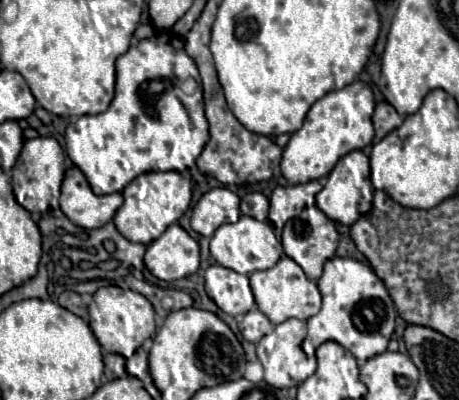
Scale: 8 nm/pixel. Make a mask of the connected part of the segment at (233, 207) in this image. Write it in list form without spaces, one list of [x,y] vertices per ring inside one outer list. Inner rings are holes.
[[[215,187],[207,191],[193,209],[191,227],[199,235],[211,237],[217,227],[235,223],[239,219],[239,197],[227,187]]]

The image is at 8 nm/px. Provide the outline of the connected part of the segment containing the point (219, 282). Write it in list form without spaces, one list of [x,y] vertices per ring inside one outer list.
[[[211,265],[205,271],[207,295],[217,303],[217,307],[229,315],[243,315],[255,307],[255,299],[249,287],[249,277],[239,275],[233,269]]]

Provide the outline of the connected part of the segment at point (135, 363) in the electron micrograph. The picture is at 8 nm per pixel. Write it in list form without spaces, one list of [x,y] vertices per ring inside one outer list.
[[[139,347],[133,357],[127,359],[127,373],[137,377],[137,379],[145,379],[149,375],[149,361],[147,361],[147,351],[143,347]]]

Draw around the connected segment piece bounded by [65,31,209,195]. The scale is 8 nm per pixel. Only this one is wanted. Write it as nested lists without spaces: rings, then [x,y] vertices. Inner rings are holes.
[[[159,31],[151,39],[133,41],[129,51],[123,53],[117,59],[117,79],[115,79],[115,97],[105,113],[99,115],[83,115],[73,119],[65,131],[65,152],[69,159],[83,171],[87,177],[91,189],[95,195],[107,195],[107,193],[119,193],[123,191],[137,175],[147,171],[179,171],[185,173],[195,165],[195,159],[199,157],[203,145],[209,139],[207,119],[203,115],[203,97],[201,93],[195,93],[195,99],[191,99],[191,115],[185,107],[181,107],[181,95],[179,89],[181,83],[167,83],[165,79],[179,79],[183,75],[185,79],[193,77],[199,83],[199,71],[193,63],[193,59],[185,53],[181,37],[173,31]]]

